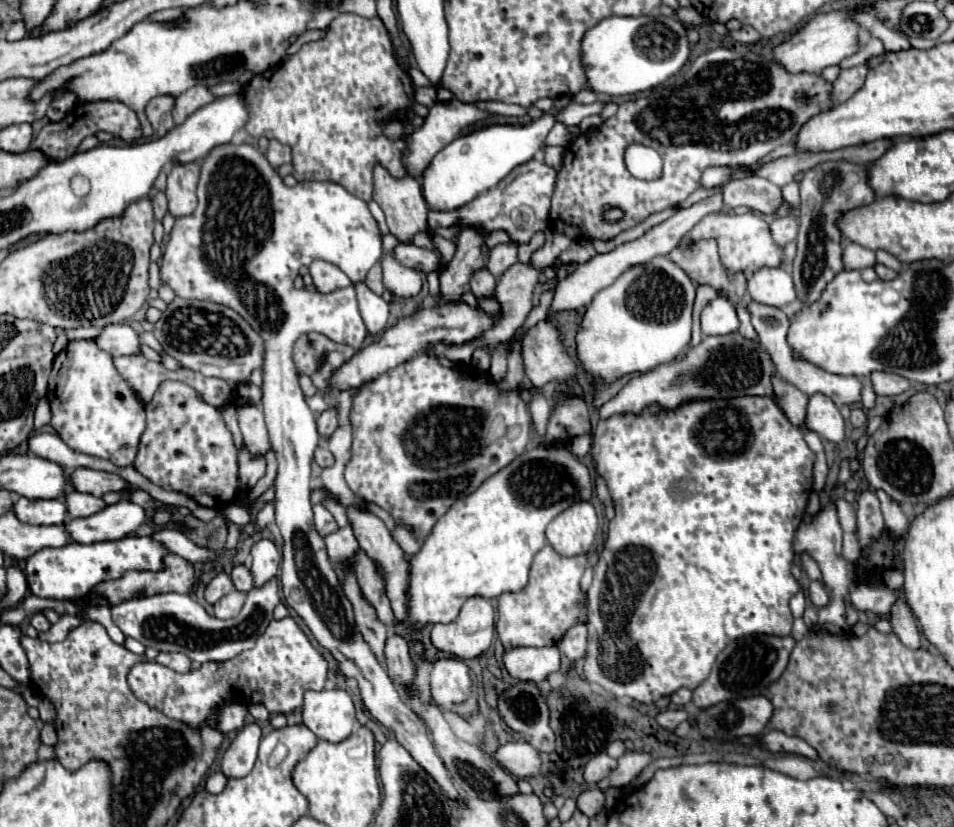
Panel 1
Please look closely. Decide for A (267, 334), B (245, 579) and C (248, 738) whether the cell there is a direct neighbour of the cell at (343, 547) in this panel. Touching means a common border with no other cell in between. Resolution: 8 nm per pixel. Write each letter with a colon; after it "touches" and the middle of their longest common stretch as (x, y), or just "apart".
A: touches (327, 552)
B: apart
C: apart

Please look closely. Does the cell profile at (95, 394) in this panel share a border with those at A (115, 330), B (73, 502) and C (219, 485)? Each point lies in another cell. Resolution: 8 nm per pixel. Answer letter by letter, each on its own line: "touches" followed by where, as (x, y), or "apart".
A: touches (102, 349)
B: apart
C: touches (140, 435)

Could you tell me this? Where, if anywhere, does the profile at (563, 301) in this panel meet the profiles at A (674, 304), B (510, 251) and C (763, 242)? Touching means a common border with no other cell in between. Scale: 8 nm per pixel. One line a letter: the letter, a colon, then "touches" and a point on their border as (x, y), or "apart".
A: touches (621, 274)
B: apart
C: touches (700, 221)

